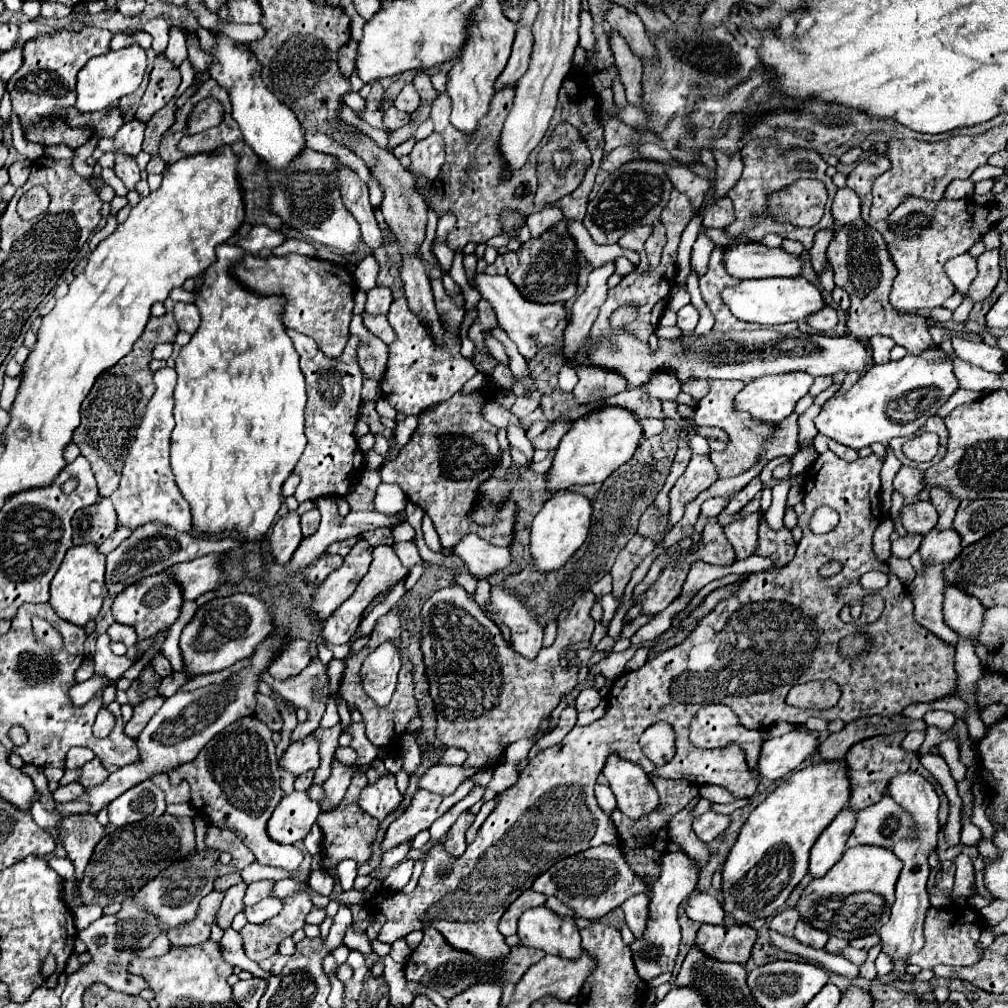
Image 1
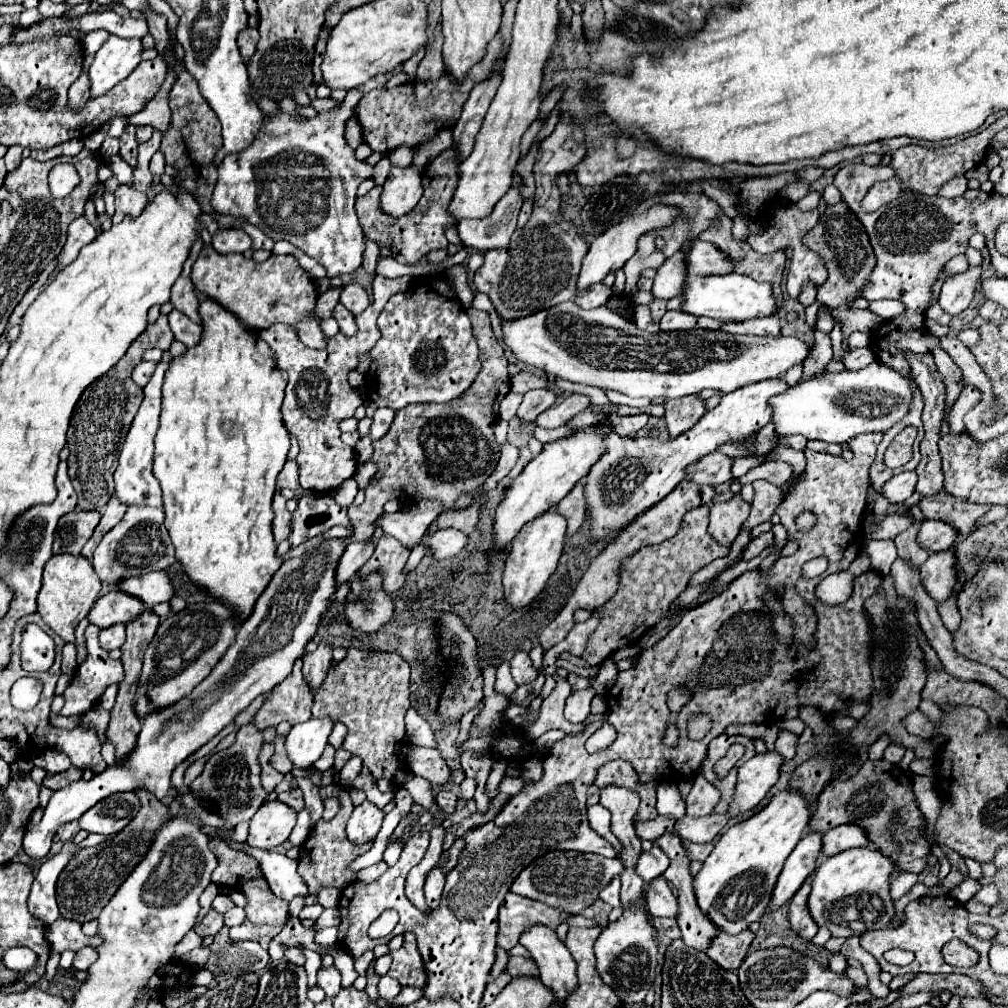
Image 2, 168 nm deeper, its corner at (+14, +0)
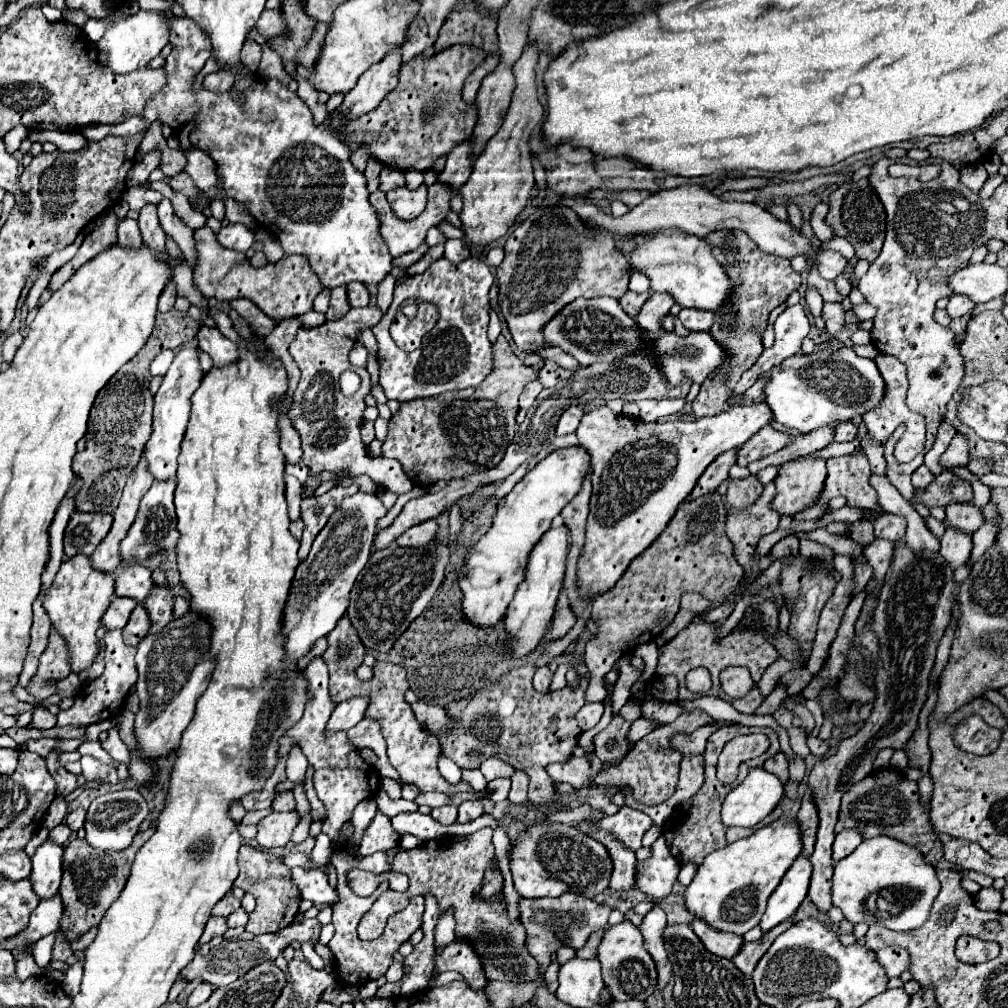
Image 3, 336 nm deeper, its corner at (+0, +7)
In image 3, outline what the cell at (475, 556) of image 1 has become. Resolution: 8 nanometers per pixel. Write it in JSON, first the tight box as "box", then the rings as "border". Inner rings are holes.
{"box":[396,520,438,548],"border":[[[426,520],[420,522],[416,526],[412,526],[408,532],[404,532],[404,536],[400,536],[396,540],[398,546],[416,546],[416,548],[424,548],[428,546],[438,532],[438,522],[436,520]]]}

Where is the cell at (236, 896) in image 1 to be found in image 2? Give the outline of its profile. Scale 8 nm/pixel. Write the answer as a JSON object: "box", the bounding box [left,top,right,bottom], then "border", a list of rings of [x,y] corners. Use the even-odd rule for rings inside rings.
{"box":[194,909,224,937],"border":[[[214,909],[198,923],[198,927],[194,929],[200,937],[208,937],[208,935],[216,935],[220,929],[222,929],[224,921],[222,921],[222,915],[216,913]]]}

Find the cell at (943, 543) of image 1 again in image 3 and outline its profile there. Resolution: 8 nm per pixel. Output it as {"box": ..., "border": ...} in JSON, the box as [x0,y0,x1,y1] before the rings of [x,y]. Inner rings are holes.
{"box":[946,504,984,534],"border":[[[952,504],[946,508],[946,526],[964,534],[974,534],[984,522],[984,516],[974,504]]]}

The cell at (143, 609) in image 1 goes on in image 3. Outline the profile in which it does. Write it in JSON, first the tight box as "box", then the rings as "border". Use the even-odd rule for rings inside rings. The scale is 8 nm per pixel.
{"box":[102,596,138,630],"border":[[[114,596],[106,614],[102,616],[102,624],[108,628],[108,630],[114,630],[114,628],[124,628],[132,610],[138,606],[138,602],[134,598],[120,598],[120,596]]]}

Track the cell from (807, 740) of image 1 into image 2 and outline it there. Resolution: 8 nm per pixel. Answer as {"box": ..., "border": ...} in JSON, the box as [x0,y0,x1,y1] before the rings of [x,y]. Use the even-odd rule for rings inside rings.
{"box":[728,753,782,817],"border":[[[778,753],[756,755],[750,761],[738,767],[736,793],[728,807],[728,817],[738,817],[750,809],[754,809],[770,791],[770,787],[778,781],[782,767],[782,757]]]}

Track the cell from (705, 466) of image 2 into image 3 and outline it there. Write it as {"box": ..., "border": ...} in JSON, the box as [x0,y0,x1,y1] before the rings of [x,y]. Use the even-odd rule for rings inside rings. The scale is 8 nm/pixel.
{"box":[736,424,790,466],"border":[[[770,424],[764,426],[756,436],[752,436],[746,444],[742,444],[736,450],[736,464],[738,466],[748,466],[750,462],[764,458],[776,450],[780,450],[782,446],[786,446],[790,442],[788,434],[774,430]]]}

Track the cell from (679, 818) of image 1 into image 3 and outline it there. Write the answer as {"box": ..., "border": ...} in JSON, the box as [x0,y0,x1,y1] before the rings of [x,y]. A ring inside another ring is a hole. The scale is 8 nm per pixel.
{"box":[690,916,744,958],"border":[[[690,916],[690,926],[694,930],[694,934],[702,940],[702,944],[716,956],[724,956],[724,958],[732,958],[738,950],[740,944],[744,942],[742,936],[732,934],[732,932],[720,932],[716,928],[712,928],[710,924],[706,924],[700,916]]]}

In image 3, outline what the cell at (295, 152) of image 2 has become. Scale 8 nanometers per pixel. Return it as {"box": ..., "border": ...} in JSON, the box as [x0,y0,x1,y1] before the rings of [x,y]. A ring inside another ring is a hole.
{"box":[144,10,402,288],"border":[[[164,10],[164,18],[170,24],[170,44],[172,44],[172,51],[164,64],[164,70],[168,74],[168,84],[158,96],[154,96],[148,102],[144,118],[154,120],[156,116],[160,116],[164,124],[172,126],[174,130],[180,130],[176,126],[176,120],[180,116],[198,114],[198,122],[190,132],[190,142],[198,148],[202,148],[204,144],[212,144],[224,150],[224,152],[208,152],[208,154],[218,164],[218,174],[222,174],[226,196],[244,204],[246,210],[262,226],[270,228],[274,236],[280,240],[286,254],[298,252],[308,256],[314,272],[320,276],[322,286],[328,286],[328,288],[344,286],[352,280],[358,280],[364,284],[378,284],[392,270],[392,256],[380,236],[380,228],[378,228],[380,220],[376,216],[376,210],[368,200],[370,192],[366,188],[366,176],[364,172],[354,168],[354,164],[350,162],[352,150],[340,138],[340,134],[332,130],[330,122],[336,116],[356,120],[356,116],[376,108],[380,100],[390,92],[390,88],[396,88],[396,80],[402,64],[402,58],[400,58],[402,52],[396,50],[392,52],[392,56],[386,56],[380,64],[374,64],[372,68],[368,68],[368,72],[360,76],[358,84],[344,96],[342,106],[338,106],[322,124],[314,124],[314,116],[310,108],[278,80],[270,80],[266,76],[256,76],[252,88],[248,88],[248,92],[244,94],[246,104],[242,108],[226,92],[212,94],[206,90],[198,90],[194,94],[192,92],[194,74],[198,74],[206,64],[206,60],[210,58],[210,52],[212,52],[210,40],[198,28],[198,24],[186,16],[180,18],[172,10]]]}

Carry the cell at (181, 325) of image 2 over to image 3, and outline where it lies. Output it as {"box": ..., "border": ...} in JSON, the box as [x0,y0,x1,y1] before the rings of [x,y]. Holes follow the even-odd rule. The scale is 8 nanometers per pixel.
{"box":[196,326,236,366],"border":[[[202,326],[196,338],[198,338],[198,346],[212,356],[216,366],[224,366],[228,364],[228,360],[236,360],[236,344],[230,342],[226,336],[222,336],[218,328]]]}

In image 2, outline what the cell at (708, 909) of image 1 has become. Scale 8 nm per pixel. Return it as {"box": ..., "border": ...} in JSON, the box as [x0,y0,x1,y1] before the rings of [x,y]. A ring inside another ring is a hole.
{"box":[646,877,678,917],"border":[[[656,877],[646,891],[646,907],[652,917],[676,917],[678,915],[678,901],[670,891],[664,877]]]}

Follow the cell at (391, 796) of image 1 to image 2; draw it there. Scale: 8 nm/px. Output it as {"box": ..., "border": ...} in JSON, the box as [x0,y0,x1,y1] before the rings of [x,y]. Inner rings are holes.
{"box":[346,801,384,845],"border":[[[364,801],[362,805],[358,805],[346,825],[346,835],[350,843],[362,845],[376,839],[382,821],[384,821],[384,813],[374,803]]]}

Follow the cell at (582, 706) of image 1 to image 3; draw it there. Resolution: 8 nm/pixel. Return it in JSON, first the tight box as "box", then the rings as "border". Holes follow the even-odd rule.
{"box":[576,702,604,730],"border":[[[588,702],[588,704],[584,704],[580,708],[580,712],[576,714],[576,720],[578,720],[582,730],[590,730],[600,722],[602,712],[604,712],[604,704],[602,702]]]}

